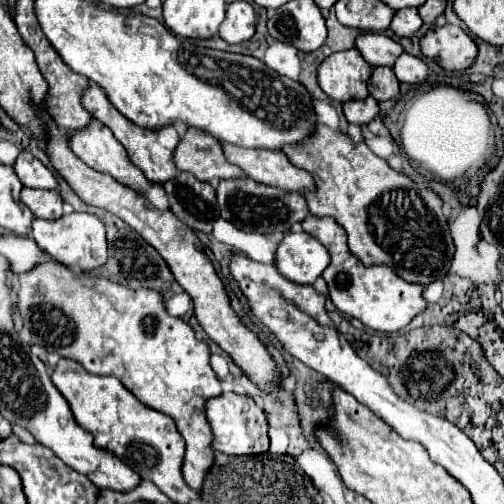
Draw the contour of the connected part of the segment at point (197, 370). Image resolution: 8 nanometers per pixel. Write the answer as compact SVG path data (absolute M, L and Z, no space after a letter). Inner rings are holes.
M53 258L39 262L25 274L17 274L19 292L17 308L23 316L23 324L29 326L33 344L43 346L47 352L57 352L63 358L79 362L89 374L115 376L131 390L143 404L153 410L165 412L175 418L177 430L185 438L185 458L183 458L183 480L193 490L201 490L203 476L213 464L211 448L211 428L205 418L203 404L207 398L219 396L221 384L215 372L209 366L209 346L203 340L197 340L191 326L181 318L169 316L163 304L161 294L145 290L129 290L121 284L109 282L107 278L97 278L89 274L75 274L67 266L53 262Z

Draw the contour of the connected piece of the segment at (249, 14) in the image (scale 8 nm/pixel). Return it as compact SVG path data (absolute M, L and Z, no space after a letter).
M231 2L227 16L219 26L219 36L227 44L241 44L255 34L255 14L249 2Z

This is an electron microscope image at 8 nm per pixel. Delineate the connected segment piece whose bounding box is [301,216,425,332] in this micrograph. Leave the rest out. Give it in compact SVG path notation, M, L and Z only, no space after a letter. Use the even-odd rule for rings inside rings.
M309 216L301 222L303 230L327 246L331 262L323 270L323 278L329 286L329 296L339 312L361 320L367 328L379 332L397 332L405 328L413 316L423 312L425 300L421 296L423 286L401 280L389 266L369 266L365 268L351 252L345 240L345 230L333 218Z

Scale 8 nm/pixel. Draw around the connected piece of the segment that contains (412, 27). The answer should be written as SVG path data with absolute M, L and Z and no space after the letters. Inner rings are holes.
M403 8L403 10L397 10L393 20L391 20L391 30L395 36L399 38L411 38L417 34L417 30L421 28L421 16L417 12L417 8Z

